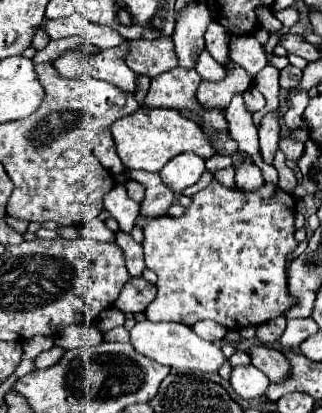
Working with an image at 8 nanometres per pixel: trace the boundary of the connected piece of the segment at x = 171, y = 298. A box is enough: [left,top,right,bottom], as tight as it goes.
[142,178,298,330]

